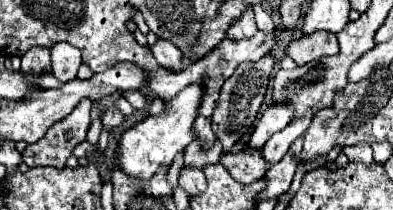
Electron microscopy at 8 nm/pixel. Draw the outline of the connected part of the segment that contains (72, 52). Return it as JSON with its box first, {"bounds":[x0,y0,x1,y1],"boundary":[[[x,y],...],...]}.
{"bounds":[50,43,82,81],"boundary":[[[56,43],[50,47],[52,53],[52,73],[60,81],[70,81],[76,77],[76,71],[82,63],[80,51],[70,43]]]}

